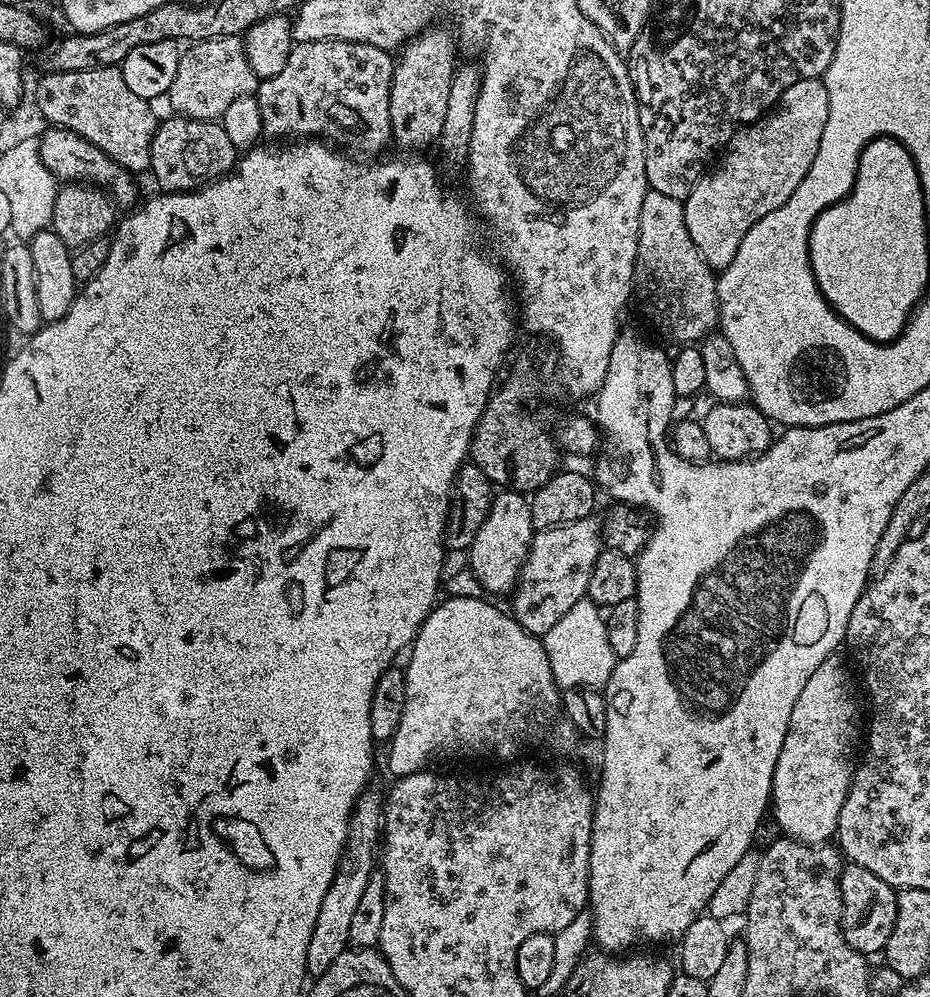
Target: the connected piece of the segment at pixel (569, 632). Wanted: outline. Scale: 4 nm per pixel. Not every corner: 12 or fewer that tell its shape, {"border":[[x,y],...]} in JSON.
{"border":[[575,602],[543,637],[557,685],[616,669],[601,609]]}

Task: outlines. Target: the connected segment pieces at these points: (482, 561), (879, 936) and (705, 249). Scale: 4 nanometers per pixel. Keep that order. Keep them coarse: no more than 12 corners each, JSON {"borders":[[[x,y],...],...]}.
{"borders":[[[497,491],[466,550],[485,593],[511,593],[533,535],[531,503]],[[849,863],[840,874],[846,942],[865,958],[894,930],[897,889]],[[794,82],[683,201],[713,270],[806,178],[828,117]]]}

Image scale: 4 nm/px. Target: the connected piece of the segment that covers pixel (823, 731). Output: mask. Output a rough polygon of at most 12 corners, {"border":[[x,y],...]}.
{"border":[[836,654],[810,674],[774,766],[771,819],[835,837],[862,744]]}

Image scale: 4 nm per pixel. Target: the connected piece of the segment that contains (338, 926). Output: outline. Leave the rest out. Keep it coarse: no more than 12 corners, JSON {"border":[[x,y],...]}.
{"border":[[382,796],[352,807],[344,853],[310,946],[305,973],[326,974],[349,947],[354,909],[374,878]]}

